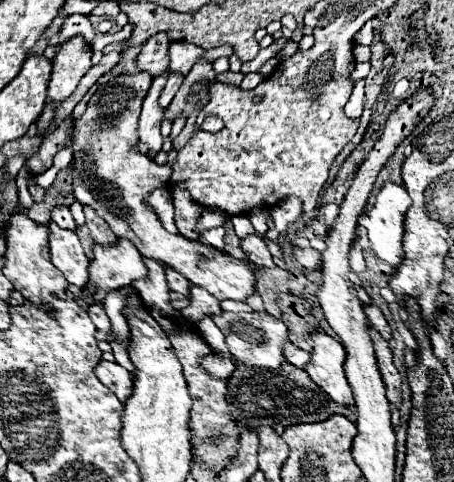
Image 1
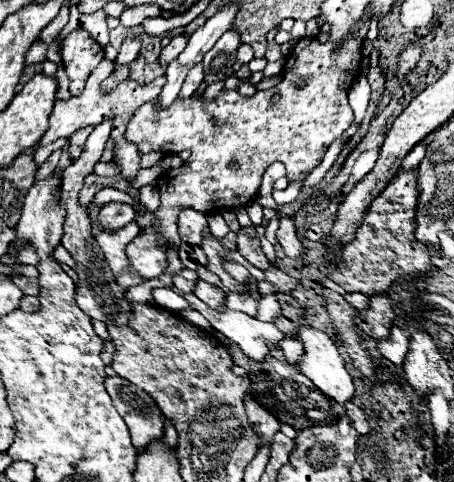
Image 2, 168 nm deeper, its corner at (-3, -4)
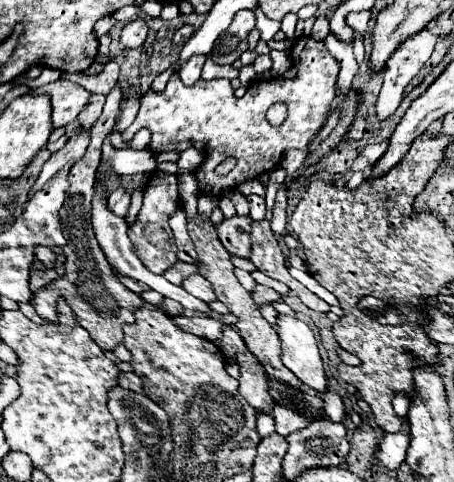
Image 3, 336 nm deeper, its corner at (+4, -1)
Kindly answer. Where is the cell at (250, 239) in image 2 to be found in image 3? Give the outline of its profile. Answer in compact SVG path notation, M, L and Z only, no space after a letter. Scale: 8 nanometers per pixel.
M233 215L229 219L223 219L219 225L215 225L219 241L225 245L225 249L235 257L249 257L251 251L251 217L249 215Z

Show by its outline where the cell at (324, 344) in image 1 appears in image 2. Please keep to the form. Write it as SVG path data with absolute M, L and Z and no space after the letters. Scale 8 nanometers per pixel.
M302 326L298 330L298 336L302 338L302 344L304 344L304 356L302 360L298 362L298 370L302 374L306 374L314 386L318 390L322 390L326 396L330 396L332 400L336 400L338 404L346 404L348 400L354 398L354 382L352 382L352 376L348 374L346 370L346 364L344 364L344 358L338 350L338 344L326 334L326 332L320 332L320 330L314 330L310 326Z

